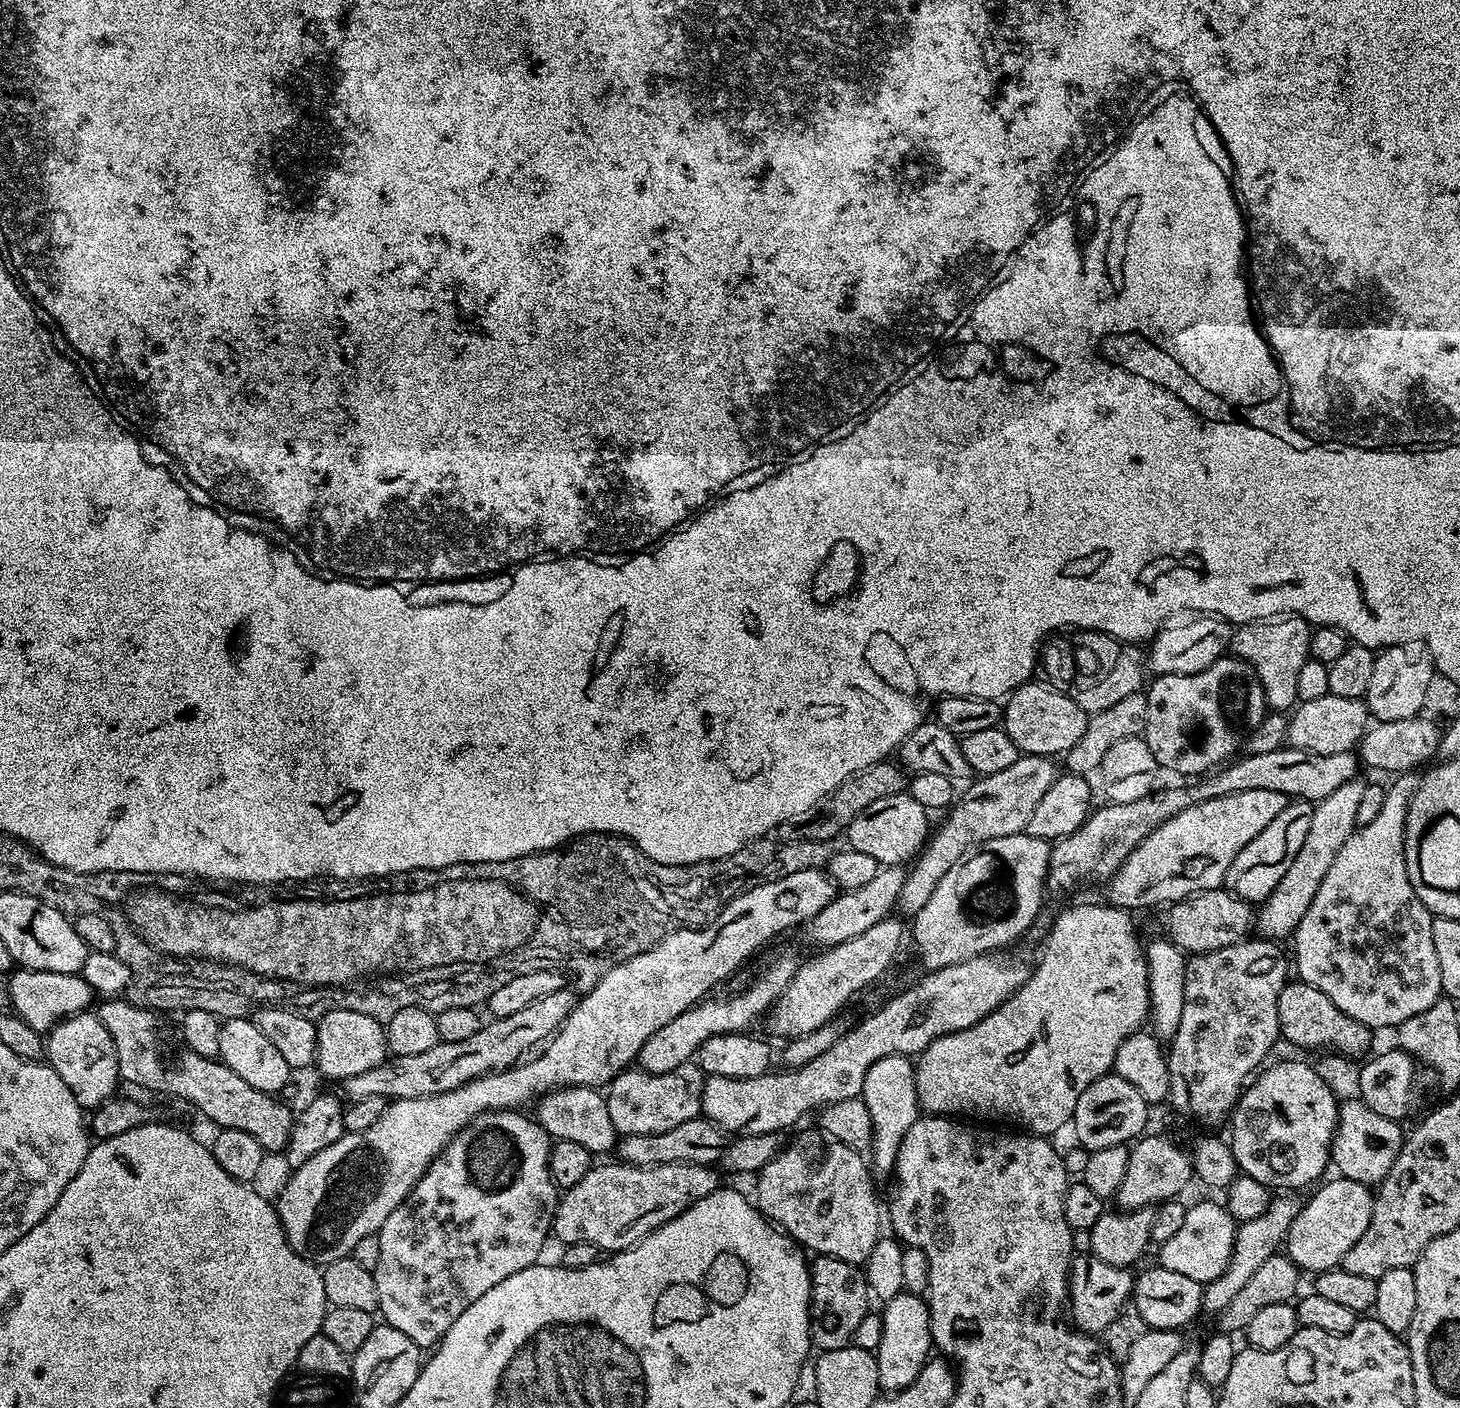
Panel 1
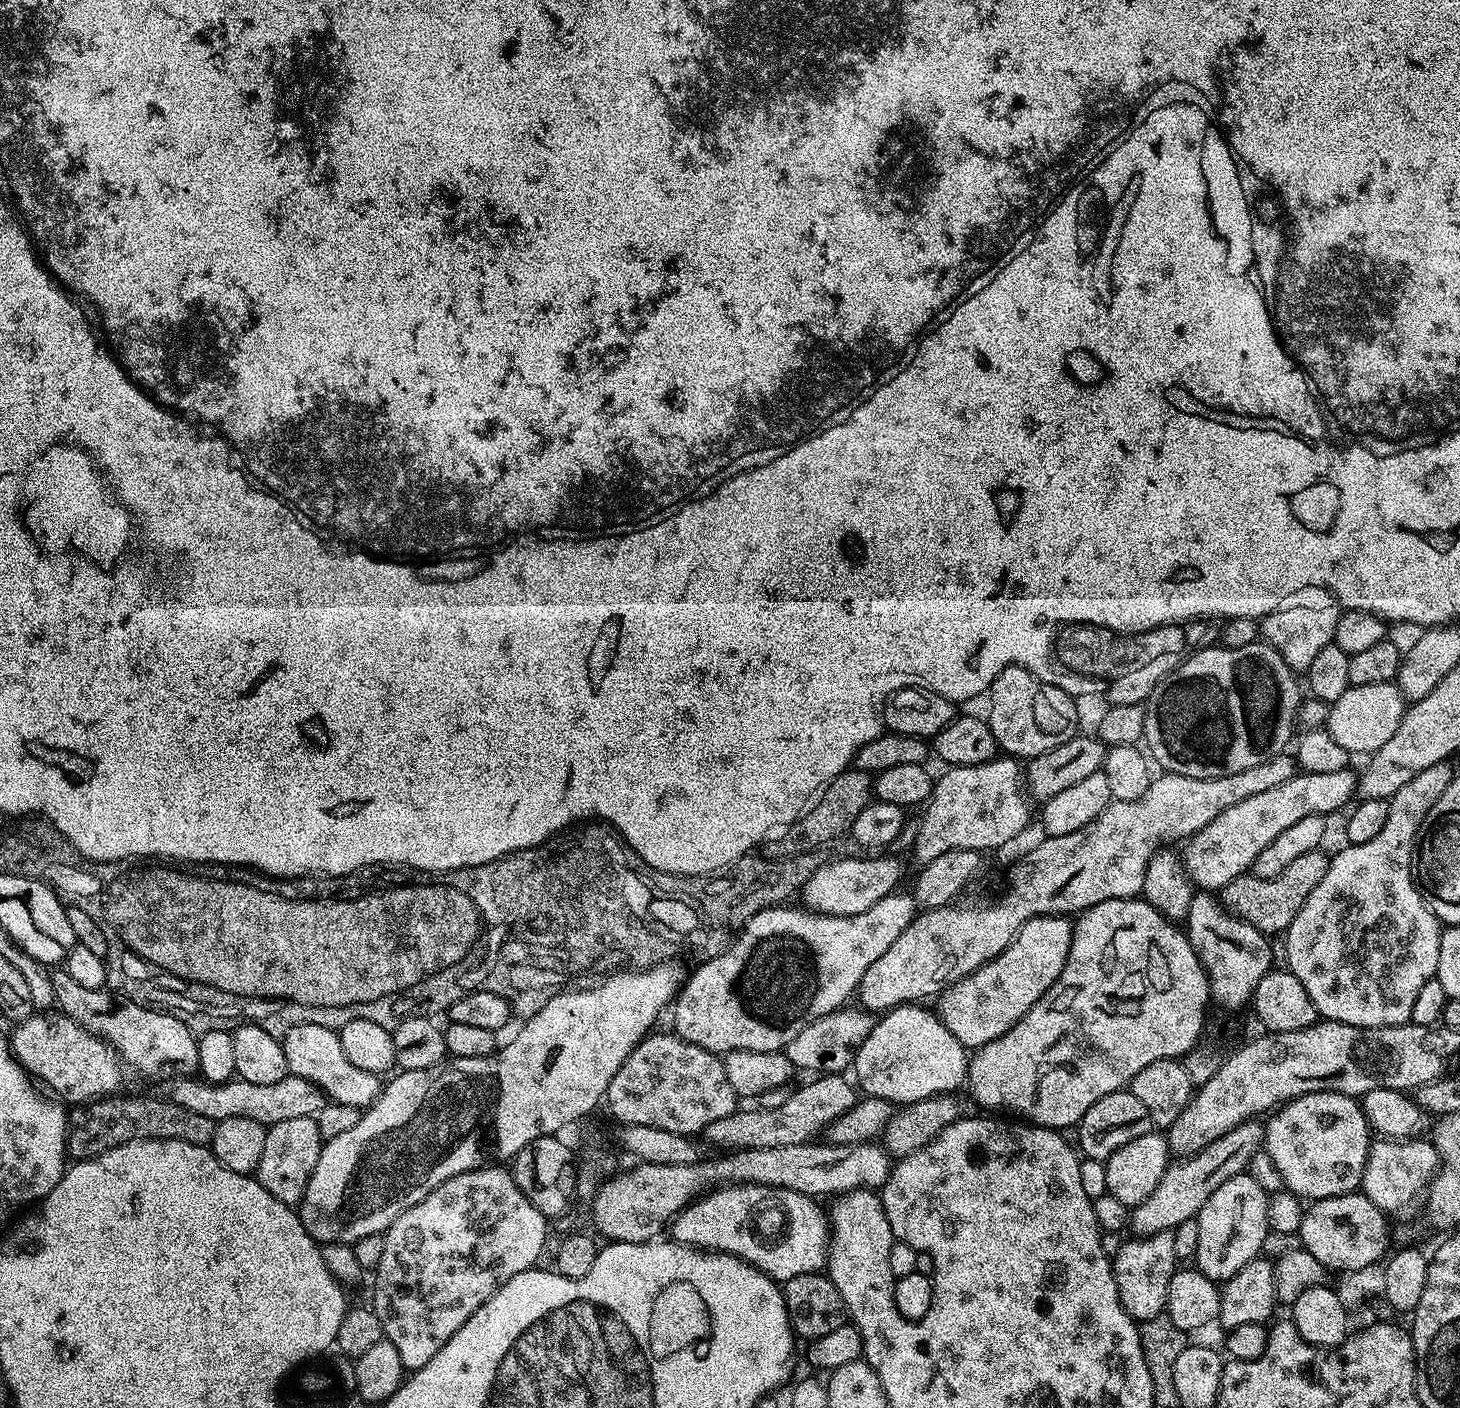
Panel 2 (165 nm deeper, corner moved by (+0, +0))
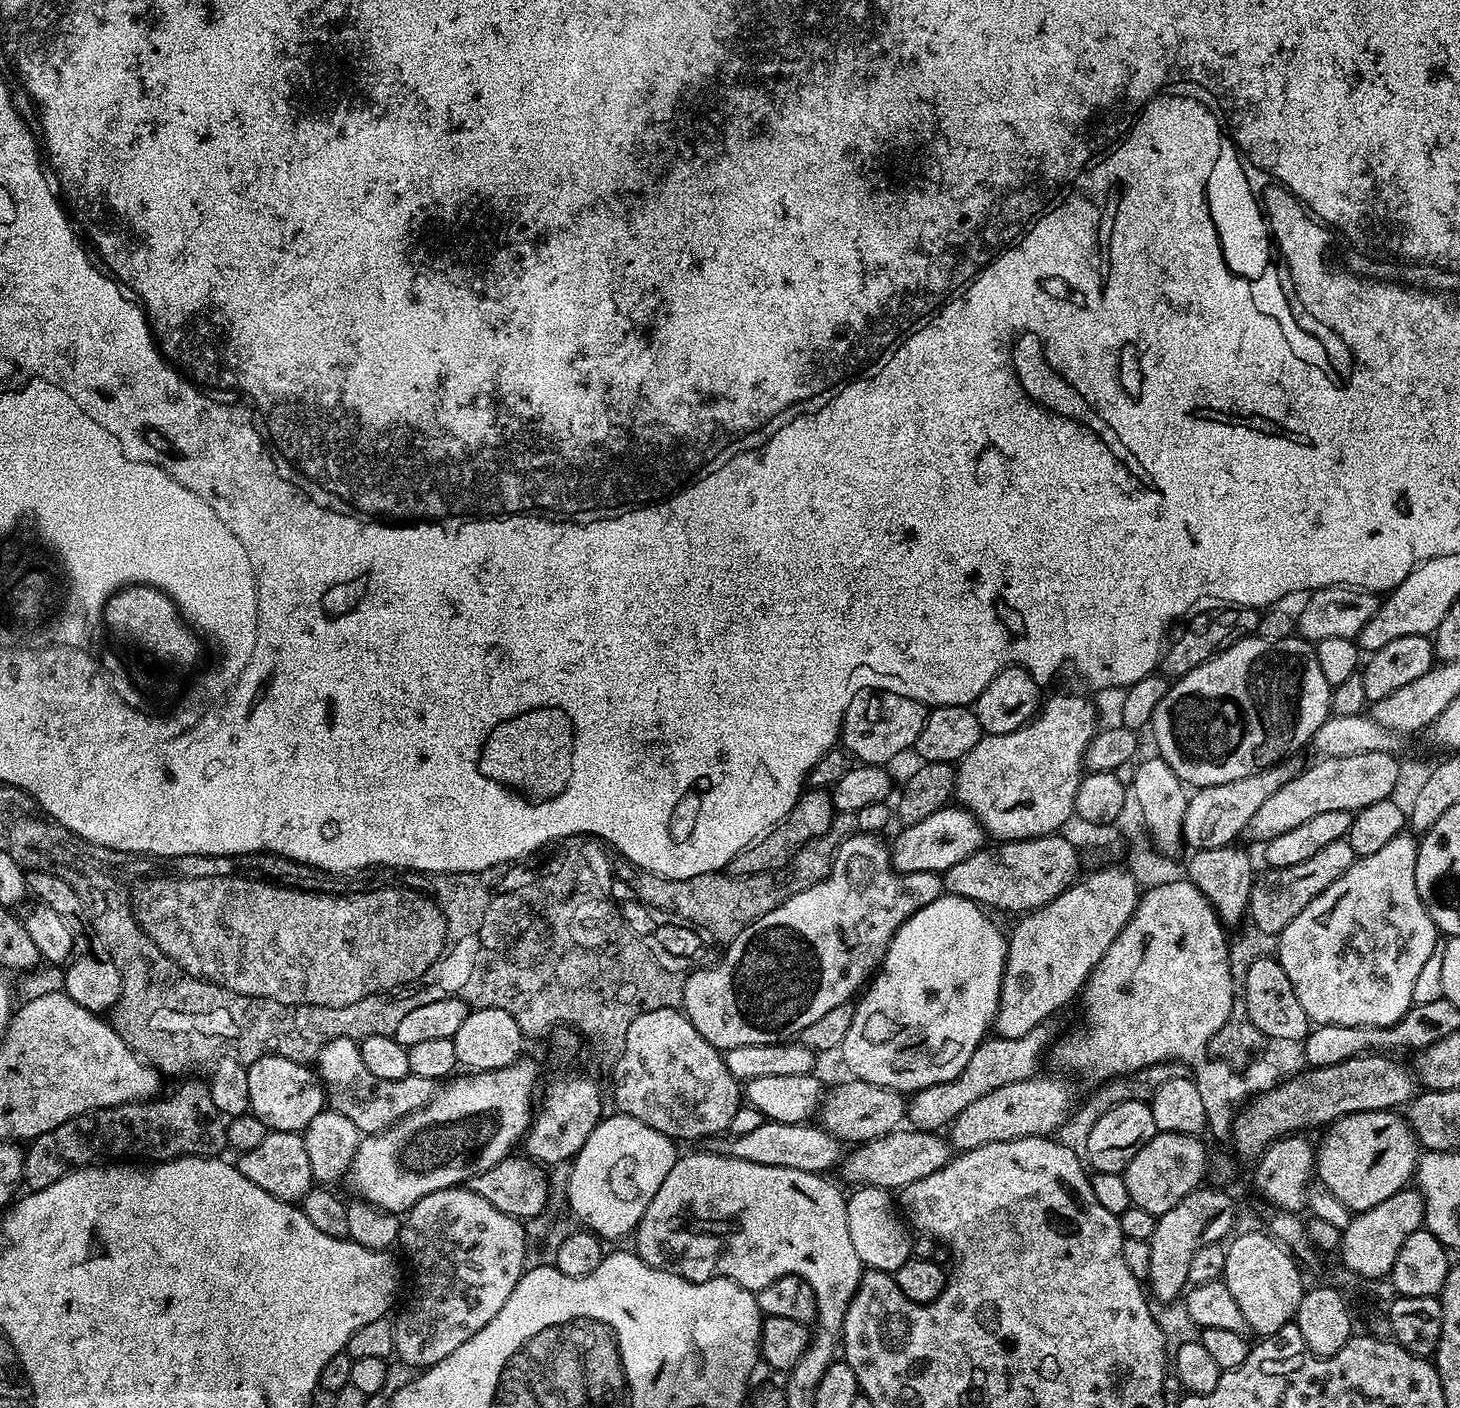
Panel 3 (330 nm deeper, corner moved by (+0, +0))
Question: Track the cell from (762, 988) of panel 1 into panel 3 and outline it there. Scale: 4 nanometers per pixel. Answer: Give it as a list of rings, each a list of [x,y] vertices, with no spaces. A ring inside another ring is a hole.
[[[876,834],[845,836],[832,863],[832,872],[825,880],[788,896],[786,902],[782,902],[774,910],[770,910],[770,914],[762,914],[762,918],[758,918],[753,924],[746,926],[746,930],[742,930],[742,934],[738,934],[738,938],[732,940],[717,963],[698,968],[690,973],[687,982],[684,984],[682,1011],[694,1026],[694,1030],[698,1030],[698,1034],[702,1034],[702,1038],[706,1038],[706,1042],[710,1042],[715,1048],[727,1050],[734,1046],[783,1044],[799,1037],[800,1032],[806,1030],[806,1026],[814,1026],[814,1022],[818,1022],[818,1018],[822,1018],[822,1014],[834,1010],[834,1006],[849,1003],[865,987],[869,977],[879,969],[880,961],[883,960],[897,930],[913,914],[922,910],[922,906],[930,906],[930,902],[934,902],[939,896],[945,895],[944,877],[941,873],[898,872],[892,865],[892,853],[889,845],[883,844],[880,839],[881,837]]]

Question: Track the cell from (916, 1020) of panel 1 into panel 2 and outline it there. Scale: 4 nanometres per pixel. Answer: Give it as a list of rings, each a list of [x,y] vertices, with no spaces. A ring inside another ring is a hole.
[[[1035,916],[1025,922],[1002,954],[940,993],[934,1008],[946,1030],[968,1050],[1002,1038],[1062,974],[1070,954],[1073,927],[1073,921],[1066,916]]]

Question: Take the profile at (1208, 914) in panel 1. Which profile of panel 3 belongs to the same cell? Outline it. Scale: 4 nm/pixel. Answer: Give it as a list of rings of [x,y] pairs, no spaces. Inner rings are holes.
[[[1345,838],[1330,842],[1324,849],[1318,850],[1314,858],[1298,862],[1298,866],[1268,868],[1261,876],[1259,873],[1253,879],[1252,893],[1248,899],[1247,915],[1251,923],[1269,934],[1277,935],[1283,928],[1290,926],[1290,922],[1294,922],[1294,918],[1298,918],[1298,914],[1302,914],[1302,910],[1306,910],[1306,906],[1310,906],[1310,902],[1314,902],[1314,898],[1318,898],[1318,894],[1322,894],[1322,890],[1326,890],[1330,882],[1338,882],[1338,878],[1342,878],[1342,874],[1350,870],[1356,859],[1358,857]]]

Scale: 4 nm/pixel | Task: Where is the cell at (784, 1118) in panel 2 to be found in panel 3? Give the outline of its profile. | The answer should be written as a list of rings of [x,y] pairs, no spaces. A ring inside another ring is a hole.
[[[848,1078],[845,1084],[838,1085],[833,1092],[831,1089],[825,1095],[818,1113],[819,1127],[850,1146],[859,1146],[865,1144],[867,1140],[888,1136],[897,1131],[905,1120],[906,1100],[901,1093],[855,1078]]]

